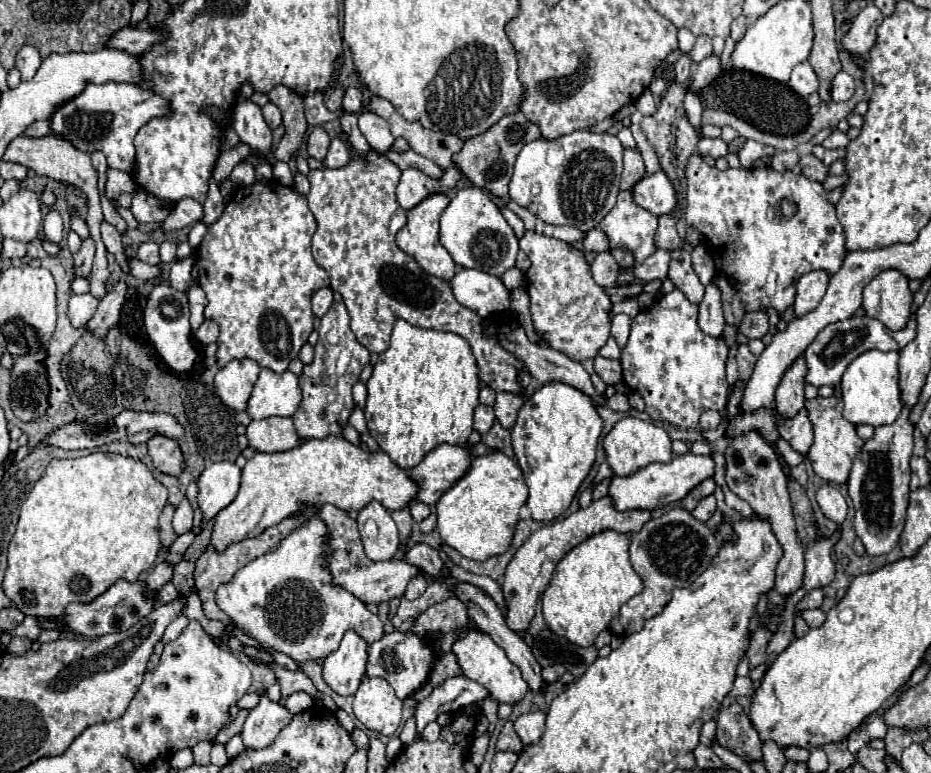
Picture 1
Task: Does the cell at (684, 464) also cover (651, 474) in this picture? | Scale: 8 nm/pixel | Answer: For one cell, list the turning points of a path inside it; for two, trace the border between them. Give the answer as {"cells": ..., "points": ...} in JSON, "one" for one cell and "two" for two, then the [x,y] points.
{"cells":"one","points":[[668,470]]}

